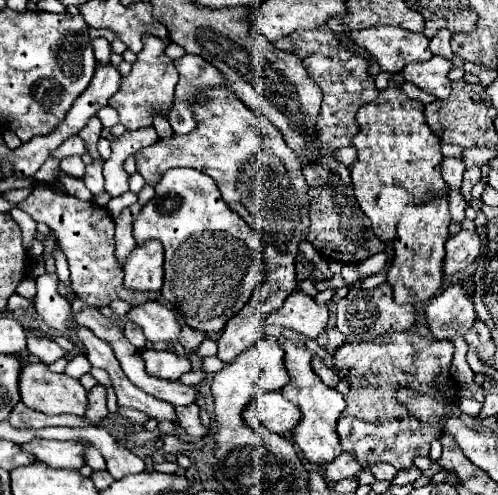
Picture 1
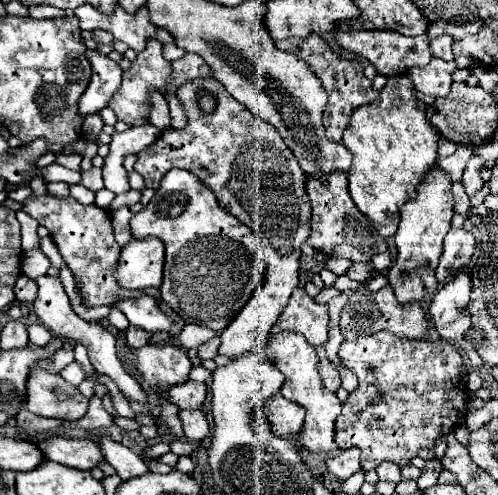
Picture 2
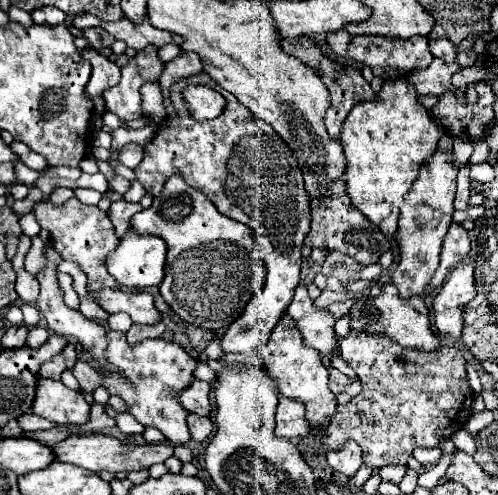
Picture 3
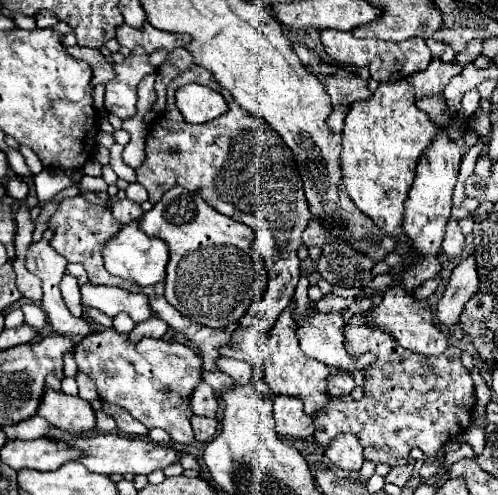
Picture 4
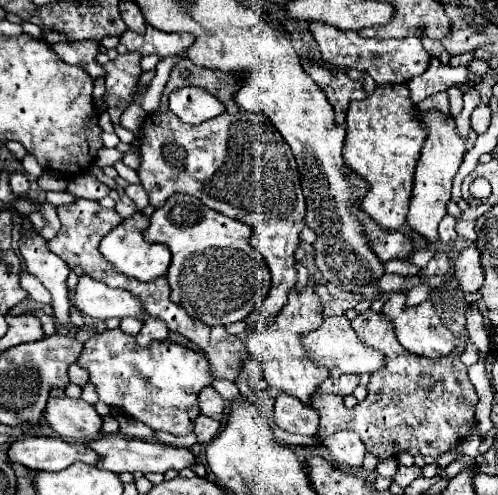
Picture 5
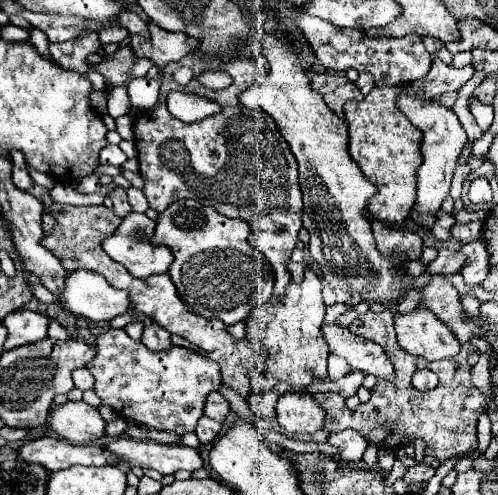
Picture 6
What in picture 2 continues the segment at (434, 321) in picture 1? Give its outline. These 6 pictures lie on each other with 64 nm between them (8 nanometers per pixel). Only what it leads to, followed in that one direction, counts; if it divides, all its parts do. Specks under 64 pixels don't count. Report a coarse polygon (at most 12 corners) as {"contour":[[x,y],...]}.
{"contour":[[470,274],[444,284],[430,316],[448,342],[470,328]]}

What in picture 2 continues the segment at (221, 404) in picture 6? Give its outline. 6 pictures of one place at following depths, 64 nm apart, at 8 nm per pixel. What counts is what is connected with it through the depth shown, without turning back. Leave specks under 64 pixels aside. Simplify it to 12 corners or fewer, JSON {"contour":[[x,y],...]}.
{"contour":[[188,380],[166,392],[180,410],[202,410],[206,384]]}

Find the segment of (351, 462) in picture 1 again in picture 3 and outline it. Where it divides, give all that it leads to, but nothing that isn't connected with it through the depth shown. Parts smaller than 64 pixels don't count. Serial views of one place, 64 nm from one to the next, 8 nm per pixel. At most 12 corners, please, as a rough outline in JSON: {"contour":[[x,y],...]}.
{"contour":[[354,440],[330,450],[328,464],[344,476],[362,466],[362,450]]}

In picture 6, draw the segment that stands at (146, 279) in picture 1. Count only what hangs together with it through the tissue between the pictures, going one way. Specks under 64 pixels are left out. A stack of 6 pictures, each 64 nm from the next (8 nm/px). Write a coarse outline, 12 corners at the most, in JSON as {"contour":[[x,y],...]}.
{"contour":[[130,212],[104,252],[132,276],[168,272],[172,252],[152,244],[156,222]]}

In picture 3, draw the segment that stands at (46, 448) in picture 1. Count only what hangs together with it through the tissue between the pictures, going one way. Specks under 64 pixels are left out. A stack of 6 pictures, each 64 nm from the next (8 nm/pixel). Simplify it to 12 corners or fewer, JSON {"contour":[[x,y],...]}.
{"contour":[[80,434],[52,446],[60,462],[92,472],[164,464],[168,444],[124,444]]}

